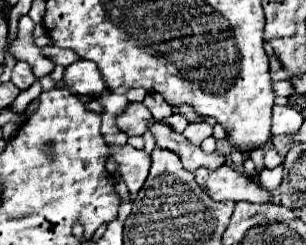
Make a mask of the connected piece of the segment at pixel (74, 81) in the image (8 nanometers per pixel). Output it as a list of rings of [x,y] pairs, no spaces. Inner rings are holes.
[[[78,59],[76,63],[66,67],[64,83],[70,91],[82,97],[100,97],[106,95],[110,89],[102,79],[102,73],[96,63],[90,63],[86,59]]]

